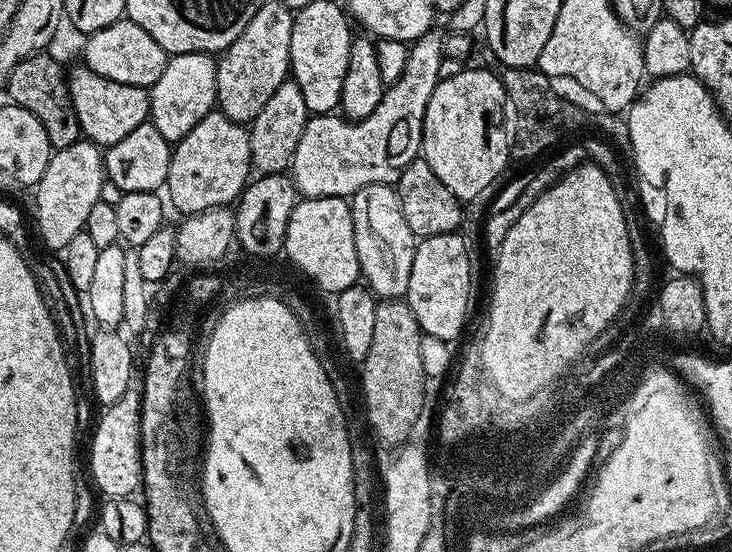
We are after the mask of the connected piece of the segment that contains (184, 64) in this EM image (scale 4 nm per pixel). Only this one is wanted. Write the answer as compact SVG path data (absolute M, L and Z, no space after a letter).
M206 52L169 55L162 78L152 84L148 93L150 123L162 138L169 142L186 138L186 134L216 108L216 62L217 57Z

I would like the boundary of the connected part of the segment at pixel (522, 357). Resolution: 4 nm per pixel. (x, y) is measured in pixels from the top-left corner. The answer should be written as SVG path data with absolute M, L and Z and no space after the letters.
M581 162L565 172L556 183L544 191L534 203L528 207L526 214L510 226L510 234L502 242L502 246L495 253L496 273L492 276L492 305L488 308L488 329L484 332L484 341L479 341L478 347L483 364L483 375L491 381L493 387L499 389L503 398L515 401L527 392L535 391L541 383L551 380L556 372L560 371L561 365L572 353L576 352L584 341L588 340L594 332L601 332L613 327L616 315L624 308L624 303L629 302L632 295L632 279L635 274L634 258L631 254L630 234L627 230L627 220L623 216L620 205L621 193L611 185L611 180L601 168L591 162Z

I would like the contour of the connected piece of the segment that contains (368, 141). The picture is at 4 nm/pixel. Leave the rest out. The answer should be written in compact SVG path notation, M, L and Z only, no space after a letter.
M434 26L409 47L405 69L399 81L389 85L382 102L367 118L351 121L333 113L311 115L294 150L290 175L297 193L310 197L350 198L362 186L395 185L401 170L417 159L423 145L426 106L439 80L445 33Z

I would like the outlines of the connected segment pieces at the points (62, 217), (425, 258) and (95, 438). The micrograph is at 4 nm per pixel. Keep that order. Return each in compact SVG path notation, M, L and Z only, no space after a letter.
M81 138L74 146L57 148L46 166L46 174L34 185L36 192L36 228L44 239L44 244L58 250L74 238L74 234L84 231L84 223L98 202L102 186L106 183L104 158L101 149L92 141Z
M447 232L426 236L417 243L414 266L410 266L410 286L406 299L423 335L456 342L463 334L464 323L468 320L468 303L472 300L472 256L460 234Z
M133 386L122 393L122 398L118 402L107 405L100 416L100 421L96 424L96 433L92 436L92 480L105 493L108 498L117 496L131 497L132 492L141 487L144 479L144 467L140 457L140 397L142 395L139 387Z

